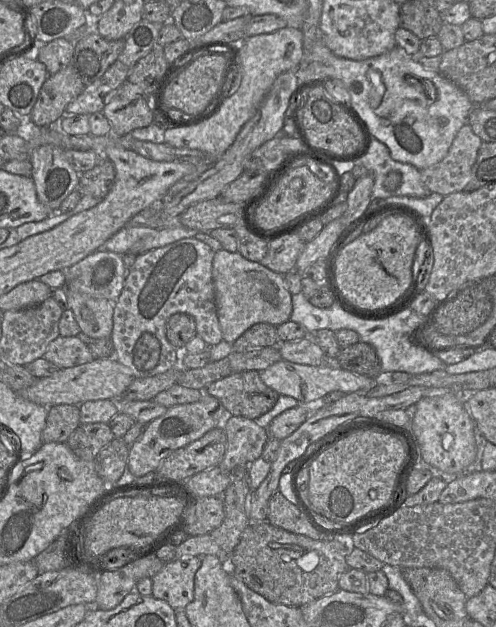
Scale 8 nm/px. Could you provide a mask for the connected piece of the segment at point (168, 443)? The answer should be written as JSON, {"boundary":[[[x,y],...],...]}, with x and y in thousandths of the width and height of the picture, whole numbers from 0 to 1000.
{"boundary":[[[419,628],[393,643],[353,646],[304,671],[288,694],[260,713],[256,750],[272,761],[315,754],[325,737],[353,718],[405,699],[425,684],[446,679],[456,660],[444,640]]]}

